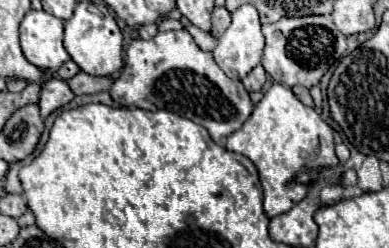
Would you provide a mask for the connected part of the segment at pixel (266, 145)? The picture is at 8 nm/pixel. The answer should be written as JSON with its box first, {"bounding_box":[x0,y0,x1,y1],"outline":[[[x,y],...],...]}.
{"bounding_box":[225,84,339,218],"outline":[[[273,84],[263,94],[247,122],[227,138],[225,148],[247,156],[255,164],[263,188],[263,210],[267,218],[291,210],[299,200],[305,198],[307,188],[291,182],[295,174],[305,168],[329,168],[339,164],[333,146],[333,130],[313,108],[301,104],[291,88],[283,84]]]}

